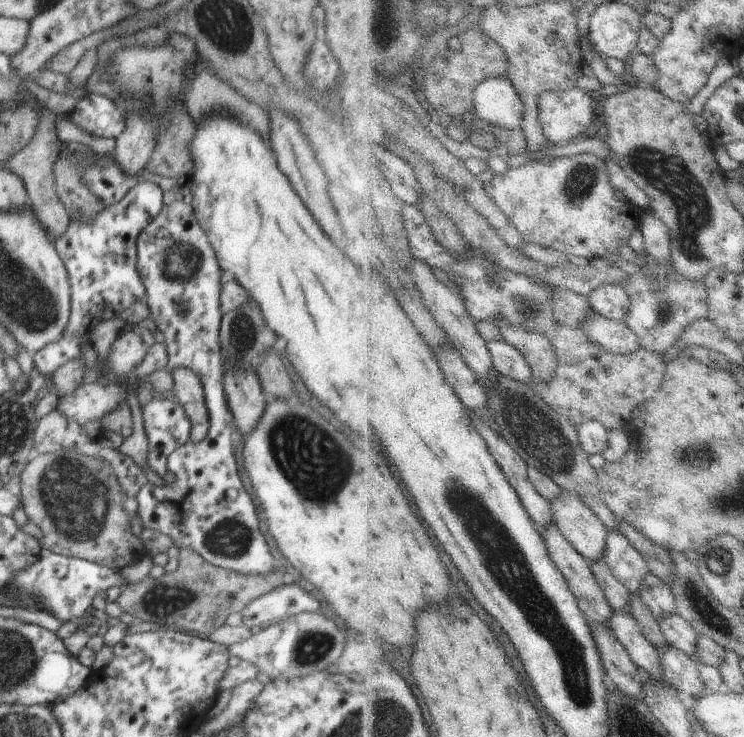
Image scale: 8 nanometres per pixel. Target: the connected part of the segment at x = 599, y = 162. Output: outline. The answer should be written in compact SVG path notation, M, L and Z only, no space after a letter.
M589 153L556 158L551 162L528 162L519 168L510 167L486 183L488 195L515 225L524 243L554 248L570 256L588 258L591 262L619 253L620 248L632 240L634 232L642 230L649 214L628 198L618 198L616 189L607 161Z

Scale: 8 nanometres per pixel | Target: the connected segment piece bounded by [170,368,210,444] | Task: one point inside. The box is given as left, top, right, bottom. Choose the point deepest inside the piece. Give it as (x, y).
(187, 390)

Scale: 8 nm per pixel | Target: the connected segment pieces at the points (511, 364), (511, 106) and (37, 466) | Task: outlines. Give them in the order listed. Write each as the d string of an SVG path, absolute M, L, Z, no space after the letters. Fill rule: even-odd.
M508 339L492 341L489 348L493 353L495 368L500 374L520 384L532 382L533 368L526 356L517 347L514 347L512 342L509 342Z
M510 76L490 78L476 90L473 115L483 124L520 129L526 112L526 104Z
M59 450L52 454L43 455L34 453L26 461L19 477L21 486L19 492L28 519L42 530L42 550L70 556L70 558L96 562L96 564L102 564L102 566L108 566L112 570L119 571L126 565L147 555L140 537L132 534L130 516L122 508L126 496L108 461L100 457L89 457L74 452L74 450ZM114 516L120 522L118 526L108 524L110 520L114 520Z

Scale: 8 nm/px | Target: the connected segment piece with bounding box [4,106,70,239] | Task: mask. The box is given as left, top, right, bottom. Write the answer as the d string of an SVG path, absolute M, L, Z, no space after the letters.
M44 106L40 112L40 124L36 127L34 138L20 152L4 162L4 168L14 172L24 181L34 216L42 224L44 230L54 234L54 239L60 238L70 224L69 212L58 198L53 173L53 166L59 157L62 144L56 132L56 117Z

